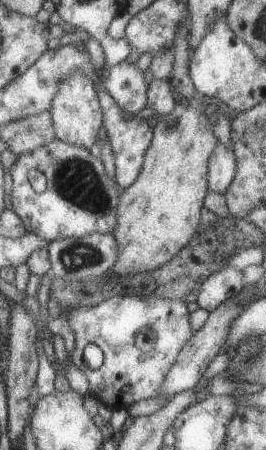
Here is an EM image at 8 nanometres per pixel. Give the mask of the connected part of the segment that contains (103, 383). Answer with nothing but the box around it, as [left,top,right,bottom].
[67,293,193,411]

